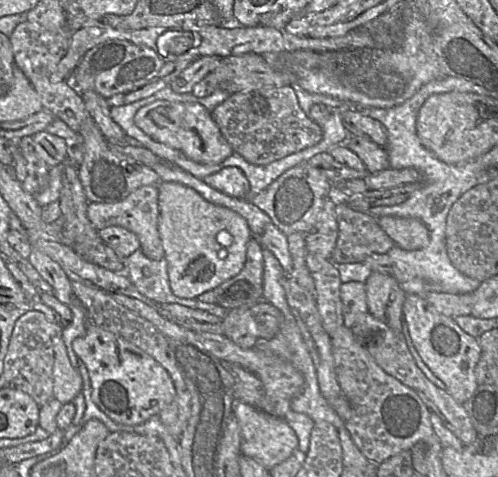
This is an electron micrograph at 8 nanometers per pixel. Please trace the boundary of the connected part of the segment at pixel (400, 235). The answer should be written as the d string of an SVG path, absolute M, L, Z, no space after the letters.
M387 216L379 224L396 245L407 251L420 250L430 242L427 226L418 219Z

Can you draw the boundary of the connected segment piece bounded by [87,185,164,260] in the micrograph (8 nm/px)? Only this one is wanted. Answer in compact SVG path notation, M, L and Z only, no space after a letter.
M142 186L118 202L89 203L87 217L98 231L110 226L120 226L135 233L139 239L142 252L151 260L162 260L164 259L164 249L158 231L158 197L159 186Z

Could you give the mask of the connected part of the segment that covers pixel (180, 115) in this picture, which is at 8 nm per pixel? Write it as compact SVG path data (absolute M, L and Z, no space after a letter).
M156 100L140 108L134 123L147 135L184 153L201 164L220 164L234 151L212 118L212 113L197 102Z

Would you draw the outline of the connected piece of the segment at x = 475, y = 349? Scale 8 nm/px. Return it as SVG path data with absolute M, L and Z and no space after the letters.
M407 293L403 305L402 324L407 326L409 338L417 353L443 384L453 399L463 405L479 386L475 369L481 356L478 338L467 334L457 324L456 318L440 313L424 297Z

